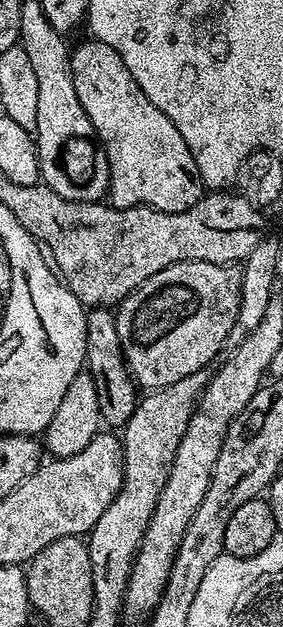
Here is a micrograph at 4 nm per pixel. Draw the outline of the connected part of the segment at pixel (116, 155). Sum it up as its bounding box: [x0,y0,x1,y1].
[72,42,206,213]

